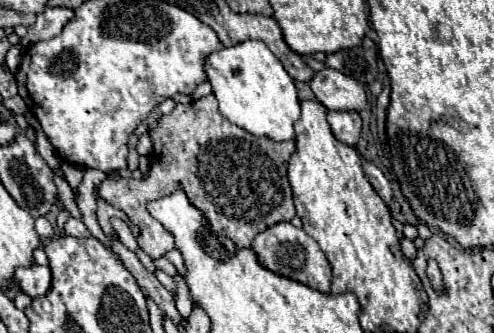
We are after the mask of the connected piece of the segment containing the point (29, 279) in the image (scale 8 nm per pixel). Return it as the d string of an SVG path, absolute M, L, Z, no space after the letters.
M42 265L18 269L16 279L18 283L22 283L22 291L28 293L30 297L42 297L44 293L48 293L52 285L50 267L42 267Z

